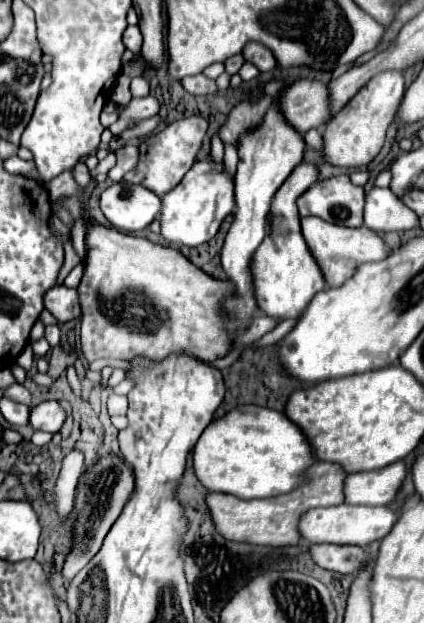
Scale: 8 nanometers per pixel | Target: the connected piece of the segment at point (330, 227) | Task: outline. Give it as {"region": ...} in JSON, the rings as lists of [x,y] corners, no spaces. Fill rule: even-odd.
{"region":[[[309,216],[309,218],[301,220],[301,230],[303,230],[303,236],[309,244],[311,254],[317,258],[317,264],[321,266],[321,272],[325,274],[327,286],[331,286],[331,288],[343,286],[349,278],[353,278],[353,274],[357,272],[357,268],[361,264],[381,262],[389,256],[389,248],[385,246],[381,236],[375,234],[373,230],[369,230],[367,226],[345,228],[345,226],[329,224],[317,216]]]}

